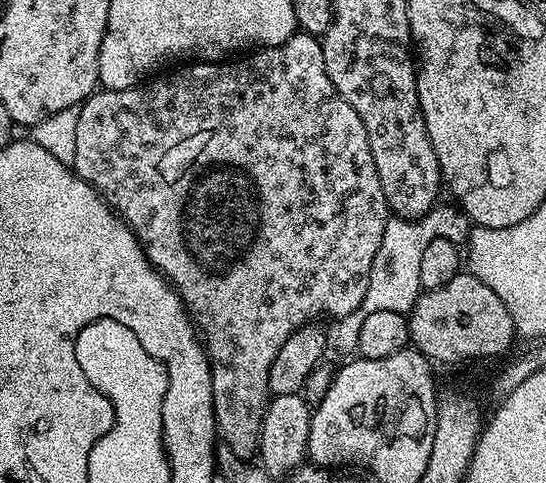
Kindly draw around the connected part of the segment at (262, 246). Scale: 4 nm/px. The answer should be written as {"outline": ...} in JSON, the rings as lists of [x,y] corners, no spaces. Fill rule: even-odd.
{"outline":[[[298,31],[279,46],[253,50],[228,62],[189,62],[174,67],[168,74],[142,82],[136,88],[94,91],[79,107],[79,127],[75,130],[75,162],[71,167],[79,179],[90,184],[97,195],[102,196],[110,208],[129,225],[145,257],[177,289],[209,358],[213,417],[217,423],[220,443],[226,444],[239,458],[252,461],[261,450],[263,418],[271,399],[269,367],[271,362],[275,362],[275,354],[279,354],[283,342],[287,342],[291,334],[316,321],[316,316],[340,318],[358,308],[363,302],[363,294],[367,294],[371,262],[375,262],[379,242],[383,242],[383,230],[391,219],[383,186],[379,186],[379,170],[375,170],[375,158],[371,158],[371,142],[367,142],[367,130],[363,130],[359,114],[355,114],[339,90],[335,90],[323,62],[320,39]]]}

